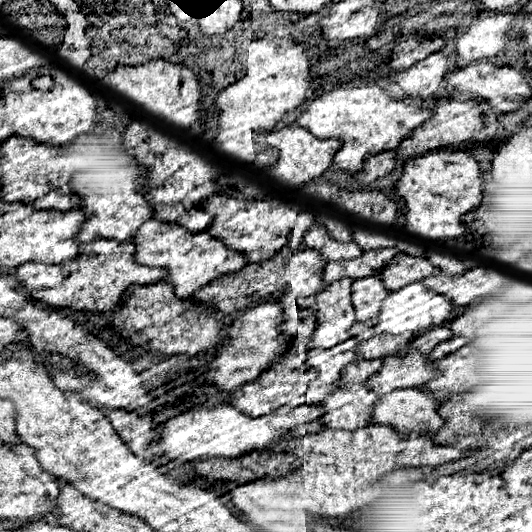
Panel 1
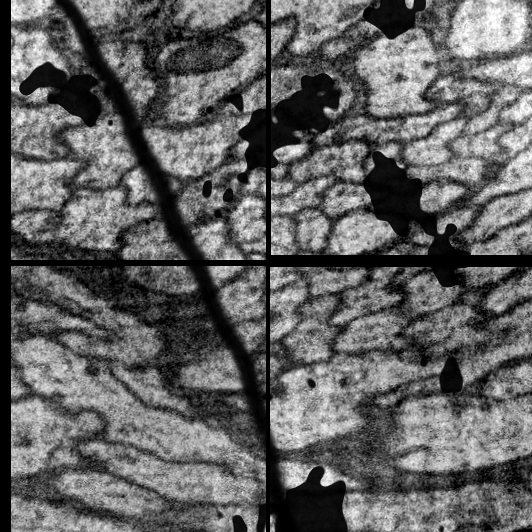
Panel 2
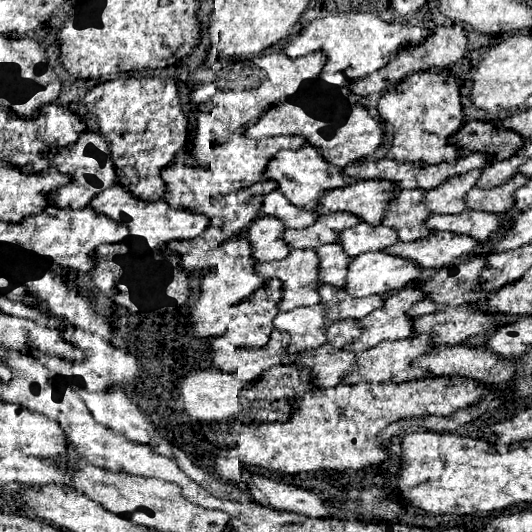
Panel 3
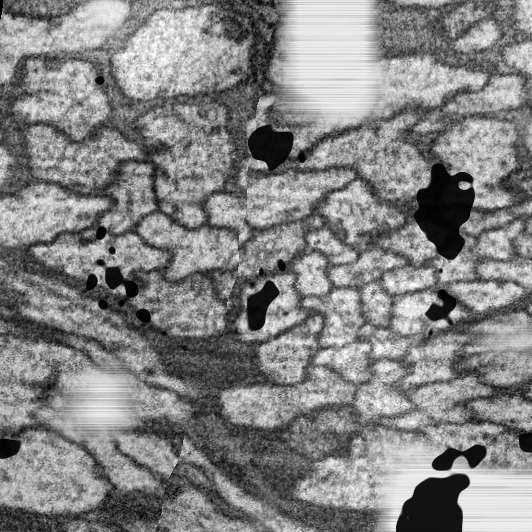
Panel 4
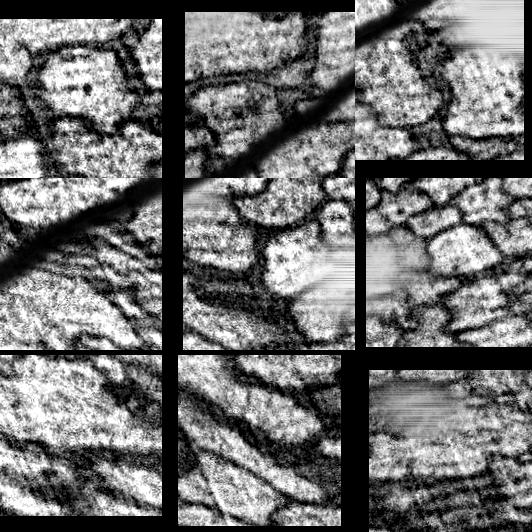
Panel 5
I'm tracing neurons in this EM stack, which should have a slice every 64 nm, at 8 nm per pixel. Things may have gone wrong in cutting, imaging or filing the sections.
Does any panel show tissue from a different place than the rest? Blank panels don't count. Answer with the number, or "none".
none

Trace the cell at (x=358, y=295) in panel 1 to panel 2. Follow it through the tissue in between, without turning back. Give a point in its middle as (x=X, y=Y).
(x=312, y=227)

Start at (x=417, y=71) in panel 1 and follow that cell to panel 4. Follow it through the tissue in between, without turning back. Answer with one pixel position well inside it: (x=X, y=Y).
(x=487, y=34)

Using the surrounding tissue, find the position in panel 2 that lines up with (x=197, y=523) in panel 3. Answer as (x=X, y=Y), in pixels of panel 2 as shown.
(x=259, y=496)

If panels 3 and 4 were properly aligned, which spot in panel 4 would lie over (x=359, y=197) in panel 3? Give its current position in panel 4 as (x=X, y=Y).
(x=397, y=240)

